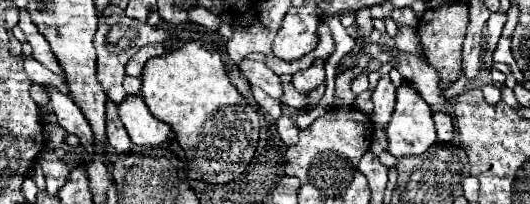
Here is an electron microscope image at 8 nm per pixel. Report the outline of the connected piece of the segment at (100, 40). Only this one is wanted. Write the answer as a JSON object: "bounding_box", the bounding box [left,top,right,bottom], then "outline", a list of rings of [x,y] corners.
{"bounding_box":[95,16,167,104],"outline":[[[105,16],[99,22],[97,34],[95,34],[95,50],[97,50],[97,80],[103,86],[107,98],[115,104],[123,102],[123,98],[127,96],[127,92],[123,90],[123,78],[125,78],[125,64],[129,62],[129,58],[141,50],[147,44],[153,42],[163,42],[167,40],[167,32],[163,28],[153,28],[149,24],[143,24],[135,18],[127,18],[127,16]]]}

